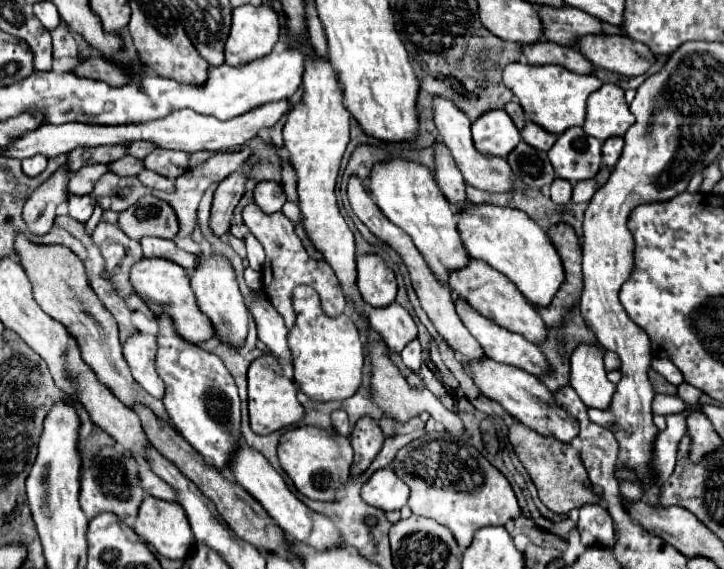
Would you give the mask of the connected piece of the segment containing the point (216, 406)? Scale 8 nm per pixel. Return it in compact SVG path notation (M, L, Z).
M162 313L156 317L158 323L158 353L156 353L156 371L166 385L164 405L174 423L174 427L186 437L198 453L206 457L216 469L224 469L230 453L240 441L240 399L238 389L228 373L222 359L210 351L204 351L196 343L182 339L176 333L174 321L170 315Z

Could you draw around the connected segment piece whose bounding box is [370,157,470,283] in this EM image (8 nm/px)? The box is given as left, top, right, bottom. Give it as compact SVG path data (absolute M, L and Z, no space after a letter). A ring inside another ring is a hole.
M400 157L376 163L370 173L370 195L378 209L388 217L388 221L412 237L414 245L442 283L448 281L450 269L460 269L468 263L470 255L466 253L456 233L454 207L448 199L444 199L444 193L440 191L432 171L426 165Z

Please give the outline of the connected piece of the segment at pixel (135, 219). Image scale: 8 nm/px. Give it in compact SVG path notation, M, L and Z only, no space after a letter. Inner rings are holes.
M146 195L136 205L122 211L118 225L132 239L142 239L146 235L174 239L178 233L176 211L154 195Z

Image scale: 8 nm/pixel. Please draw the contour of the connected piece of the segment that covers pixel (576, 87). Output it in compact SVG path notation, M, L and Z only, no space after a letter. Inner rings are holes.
M510 63L504 67L504 85L518 97L526 117L550 133L564 133L570 127L582 125L586 119L586 99L602 81L596 75L580 75L558 65L528 65Z

